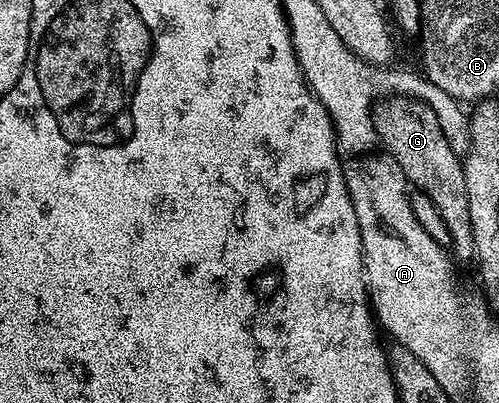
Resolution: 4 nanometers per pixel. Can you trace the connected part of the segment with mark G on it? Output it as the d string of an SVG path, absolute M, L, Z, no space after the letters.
M398 97L391 98L388 102L380 101L374 107L375 137L381 146L383 142L382 149L395 159L408 183L414 189L416 186L439 213L439 218L451 237L449 246L454 257L470 259L475 252L473 224L469 224L469 196L465 189L465 172L460 155L455 155L458 154L456 147L443 135L437 116L426 104L414 98Z

